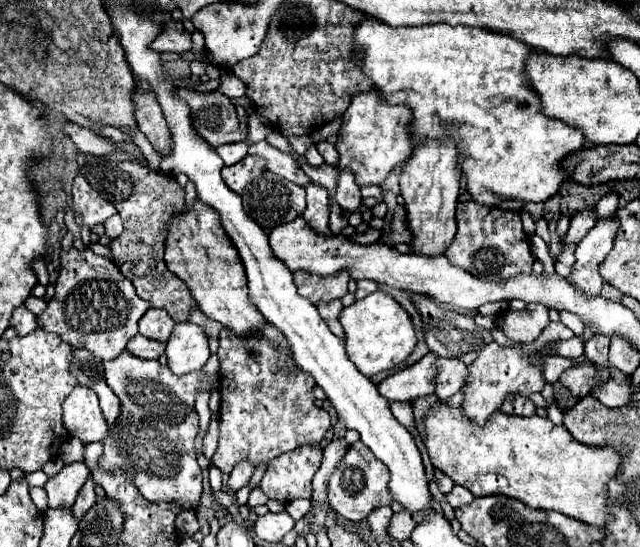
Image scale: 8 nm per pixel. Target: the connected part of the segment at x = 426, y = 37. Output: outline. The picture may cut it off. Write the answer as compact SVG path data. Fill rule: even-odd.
M370 19L370 21L364 21L358 31L356 31L356 41L362 45L362 53L364 53L364 63L362 63L362 69L364 73L372 79L374 87L382 93L380 97L386 99L388 103L392 105L408 105L412 109L412 115L414 115L414 121L410 125L412 133L414 133L414 139L418 141L424 141L424 139L430 139L436 135L436 115L440 119L440 125L444 131L448 131L452 137L456 137L460 149L462 149L462 171L468 179L468 193L472 195L472 199L480 205L498 205L500 201L504 199L514 199L514 201L522 201L522 203L528 203L528 201L534 201L534 203L540 203L540 201L546 201L550 199L558 189L560 185L570 179L570 175L566 173L566 169L562 169L562 161L578 151L582 151L584 147L584 141L586 137L582 137L582 131L580 129L574 129L570 125L566 125L564 121L560 119L550 119L546 115L542 115L542 105L540 105L540 97L538 93L534 91L534 87L530 85L530 79L524 71L524 65L526 65L526 59L534 53L532 47L524 45L522 41L514 39L514 37L508 37L504 33L494 33L494 31L488 31L488 29L476 29L476 27L450 27L446 23L436 23L436 25L422 25L422 27L390 27L386 23L380 23L378 19Z

